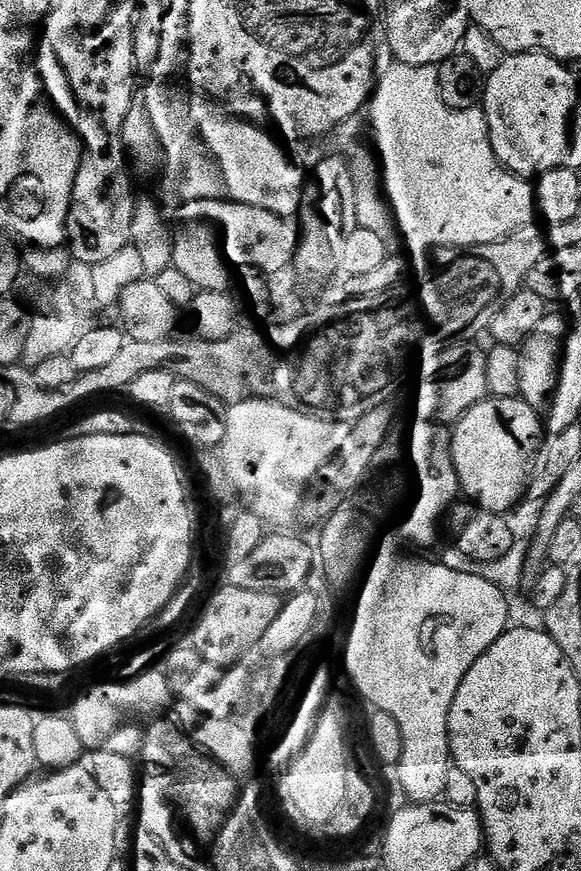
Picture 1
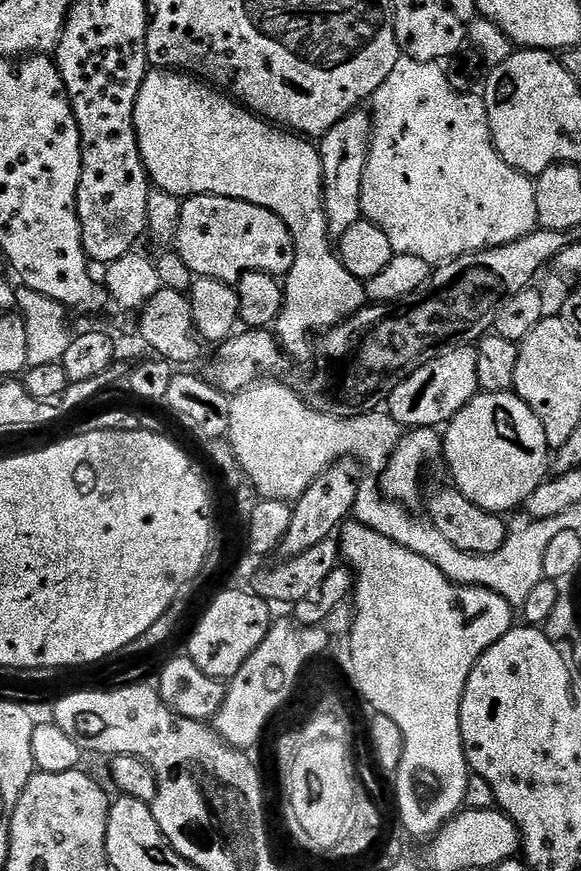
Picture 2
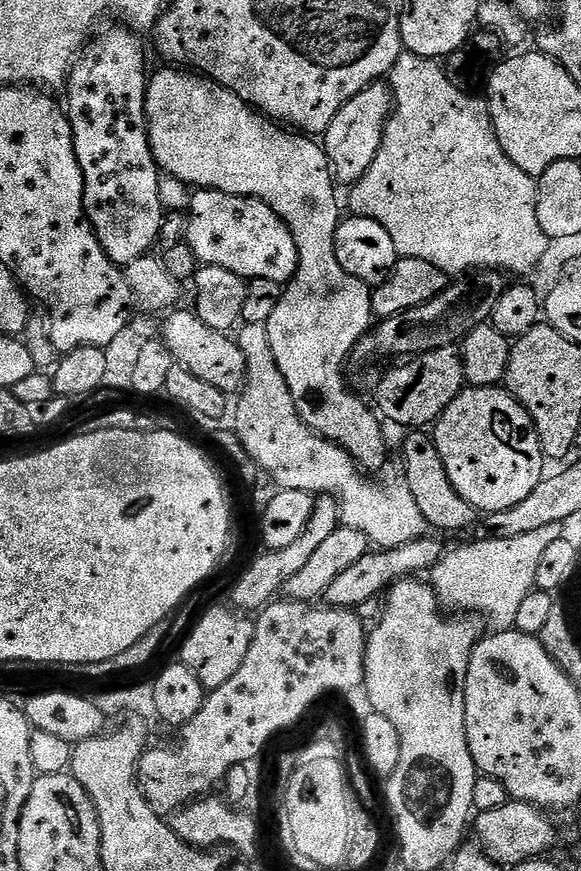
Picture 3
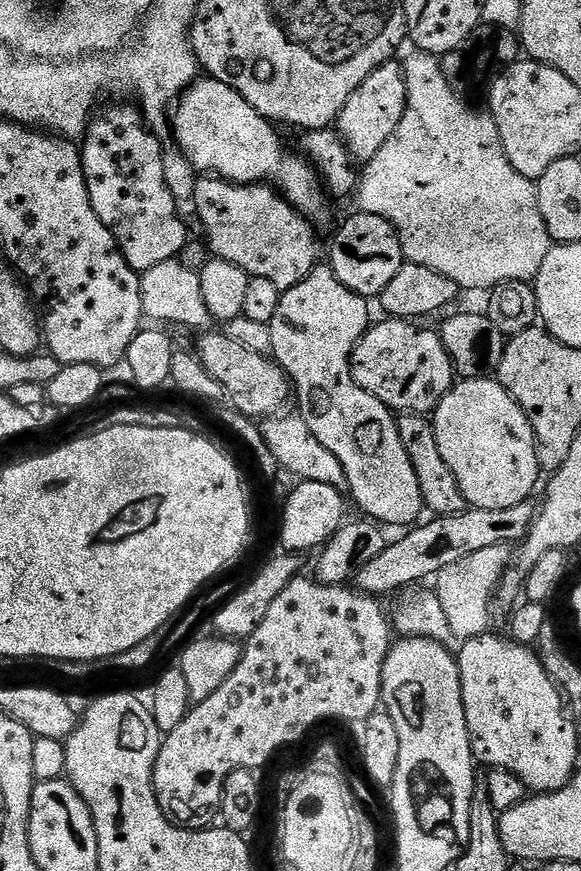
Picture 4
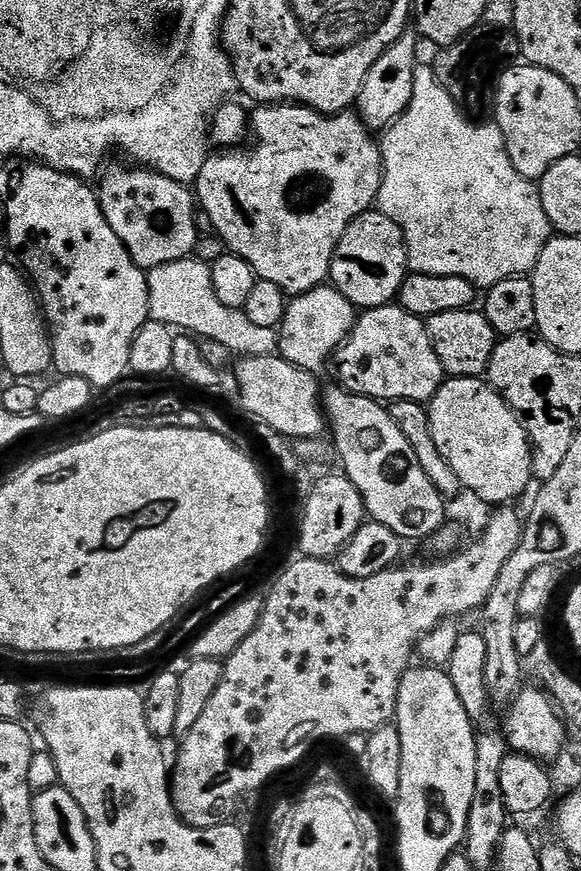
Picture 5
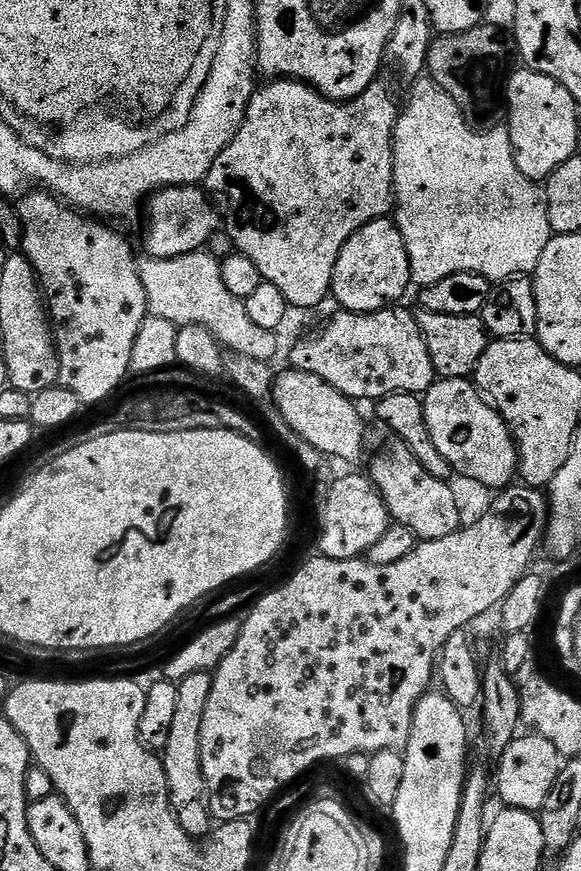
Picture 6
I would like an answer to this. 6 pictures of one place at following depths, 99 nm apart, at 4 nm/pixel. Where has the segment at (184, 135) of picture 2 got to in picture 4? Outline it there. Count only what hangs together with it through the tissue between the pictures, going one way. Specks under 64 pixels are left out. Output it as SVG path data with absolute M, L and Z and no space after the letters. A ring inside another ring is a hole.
M200 78L182 93L179 100L175 101L174 112L175 108L176 117L173 118L172 124L176 127L176 140L180 143L179 151L192 163L197 173L211 174L234 184L271 182L279 189L284 199L290 201L305 218L312 221L313 225L321 226L320 224L327 222L328 200L324 197L324 188L320 185L315 170L312 169L315 167L303 155L291 156L290 153L284 152L284 144L280 141L279 134L275 132L277 129L273 121L258 114L258 110L254 110L254 106L250 106L250 102L246 102L246 98L238 94L238 90L226 86L226 82ZM317 266L301 284L281 295L278 314L274 314L272 323L268 325L272 339L271 355L288 375L295 397L297 394L300 398L299 411L310 434L314 434L314 438L318 438L318 442L322 442L322 446L342 462L351 503L353 500L364 511L361 513L365 517L381 525L412 526L425 515L426 509L422 486L418 486L418 474L414 474L414 462L410 462L410 454L406 454L406 446L402 446L398 434L397 417L391 408L378 402L374 394L362 390L352 377L352 352L370 327L368 304L365 297L342 286L331 267Z

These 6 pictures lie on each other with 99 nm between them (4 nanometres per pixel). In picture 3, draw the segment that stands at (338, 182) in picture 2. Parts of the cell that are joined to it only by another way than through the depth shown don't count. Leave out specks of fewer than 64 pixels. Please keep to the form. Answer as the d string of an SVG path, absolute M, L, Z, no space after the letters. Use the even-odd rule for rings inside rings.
M377 82L354 94L354 98L350 98L350 102L346 102L342 110L334 114L334 122L330 122L330 126L322 134L322 147L332 164L335 179L341 185L358 183L366 170L370 170L370 162L374 162L384 141L384 131L393 107L391 87L387 83Z

